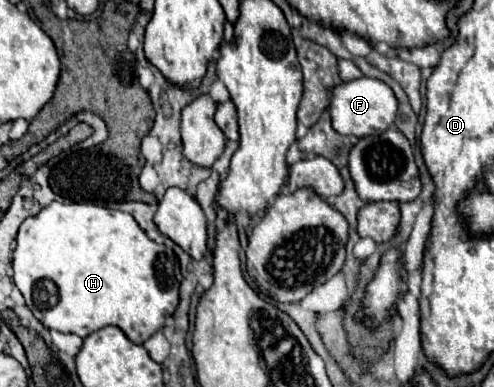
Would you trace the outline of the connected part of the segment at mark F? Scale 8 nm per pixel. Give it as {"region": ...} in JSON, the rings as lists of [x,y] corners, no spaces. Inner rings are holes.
{"region":[[[364,76],[350,82],[340,82],[338,86],[332,86],[328,92],[330,92],[328,110],[332,116],[332,128],[338,134],[354,134],[358,138],[370,134],[382,134],[396,120],[396,110],[398,110],[396,96],[388,84],[376,78]]]}

